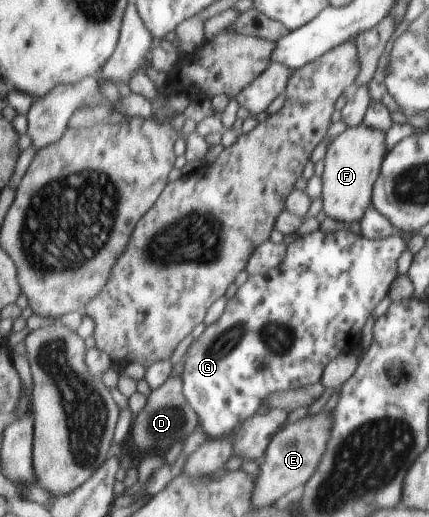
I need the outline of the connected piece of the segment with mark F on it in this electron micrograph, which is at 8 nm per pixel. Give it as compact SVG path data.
M360 124L346 128L328 143L320 176L322 210L326 217L341 222L346 227L362 220L361 215L369 205L369 197L372 197L371 185L378 180L377 173L380 173L379 163L385 153L384 135L383 130L368 129Z

